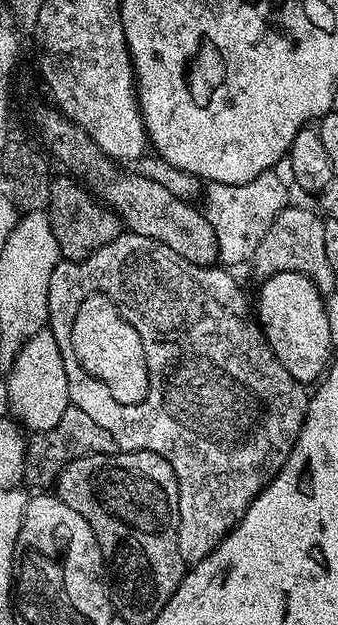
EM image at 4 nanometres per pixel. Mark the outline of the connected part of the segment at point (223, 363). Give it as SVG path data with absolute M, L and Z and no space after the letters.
M130 232L120 233L118 238L114 238L109 244L105 244L105 248L95 250L83 262L68 262L60 260L57 268L53 268L53 276L49 276L49 304L47 305L47 316L49 319L49 329L54 334L61 356L65 360L65 376L69 380L69 396L71 397L71 405L75 406L81 412L86 412L92 420L97 420L97 424L101 424L101 428L105 428L105 432L109 432L109 436L113 436L116 447L123 442L118 449L124 450L148 450L154 454L159 454L171 467L177 476L177 484L179 485L179 535L177 536L177 544L179 551L183 557L184 563L194 564L200 562L205 555L208 554L218 542L223 541L223 537L227 535L239 521L242 520L244 514L247 513L249 504L266 486L268 486L275 478L275 473L285 464L285 460L289 456L289 452L295 447L295 442L299 439L299 433L303 427L303 421L307 415L307 403L309 401L309 390L306 385L297 380L293 380L293 376L285 370L285 364L281 364L277 360L277 356L271 351L271 345L267 343L267 338L263 335L263 328L253 317L253 310L247 307L247 298L243 295L241 287L235 283L234 273L228 272L226 269L214 266L198 266L197 264L189 264L189 260L185 260L181 256L177 256L177 252L173 252L173 248L165 248L159 243L154 242L151 238L145 236L137 236Z

